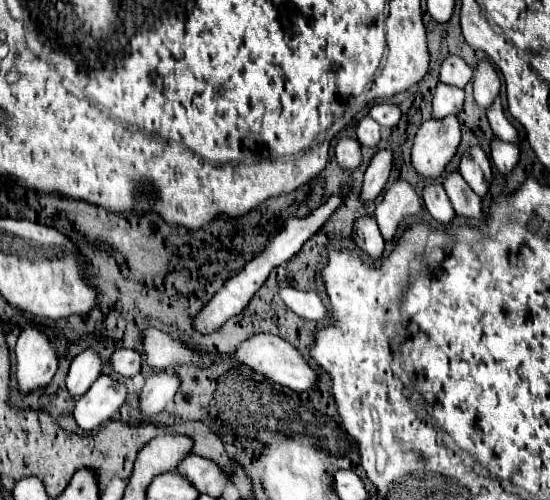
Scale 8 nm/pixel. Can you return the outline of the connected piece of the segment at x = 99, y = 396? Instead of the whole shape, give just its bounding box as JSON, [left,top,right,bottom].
[74,375,126,431]

